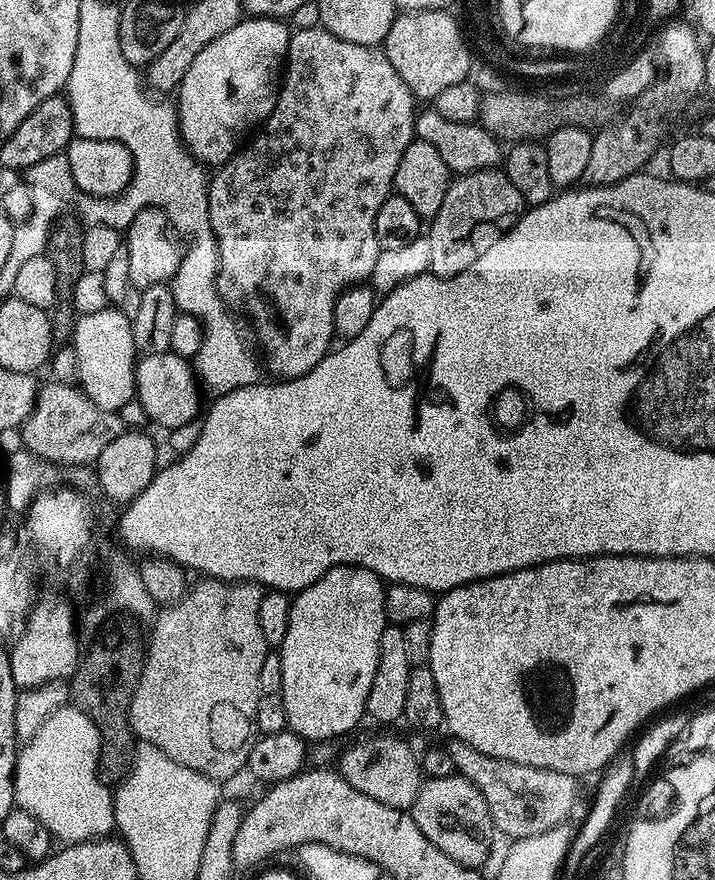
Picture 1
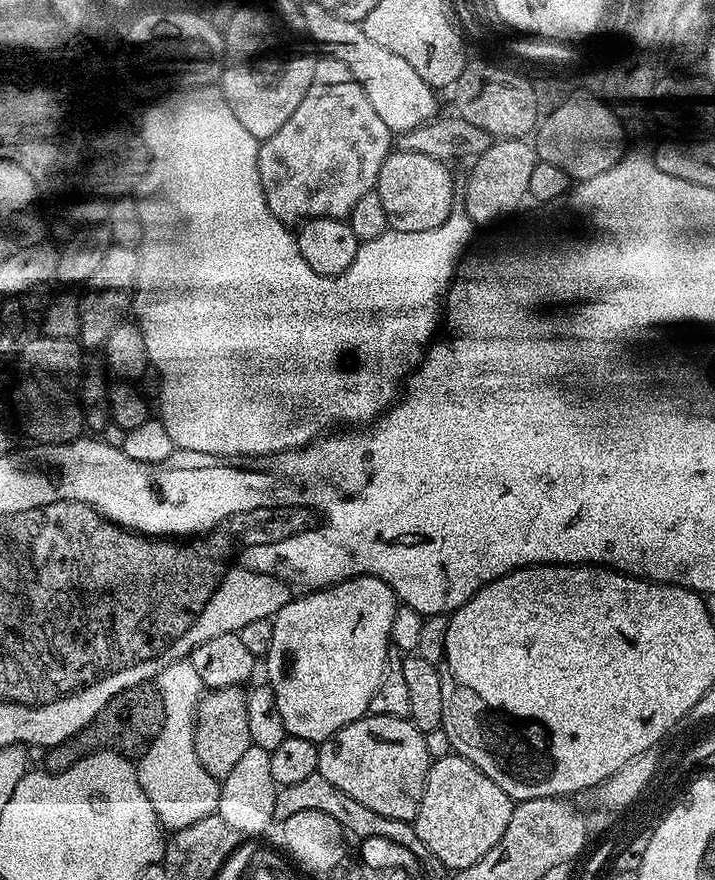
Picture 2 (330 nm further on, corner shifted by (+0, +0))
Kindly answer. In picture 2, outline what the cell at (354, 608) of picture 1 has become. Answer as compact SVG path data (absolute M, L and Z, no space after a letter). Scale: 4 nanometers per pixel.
M355 576L352 580L344 580L340 584L333 584L330 588L323 588L320 592L311 592L308 596L299 596L290 601L282 610L278 610L272 620L274 639L270 642L270 650L266 657L268 676L266 683L274 690L274 698L278 698L278 710L282 713L282 722L286 722L286 730L290 736L306 738L313 742L323 742L333 736L342 726L350 726L350 722L361 720L369 715L370 698L374 698L374 690L378 690L378 682L384 677L384 667L388 664L390 651L390 622L394 622L394 614L398 601L392 588L376 576Z

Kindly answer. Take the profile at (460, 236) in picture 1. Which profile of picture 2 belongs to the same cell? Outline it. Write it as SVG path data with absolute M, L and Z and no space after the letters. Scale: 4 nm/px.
M527 139L523 140L496 140L477 160L471 161L468 172L468 181L464 184L464 204L462 210L472 219L473 225L492 224L503 216L508 216L523 200L529 199L530 173L534 171L537 162L535 147Z

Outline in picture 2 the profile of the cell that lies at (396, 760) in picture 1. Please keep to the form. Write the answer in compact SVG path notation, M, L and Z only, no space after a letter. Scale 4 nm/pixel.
M364 716L361 720L350 722L350 726L342 726L328 740L319 745L317 773L326 782L331 782L342 790L342 794L350 794L354 802L362 802L374 814L382 814L386 818L415 821L418 806L422 802L422 794L428 777L430 757L426 750L424 733L419 732L407 718L393 716Z

